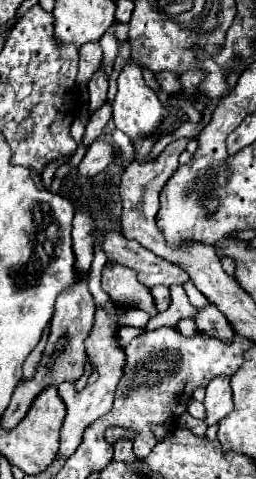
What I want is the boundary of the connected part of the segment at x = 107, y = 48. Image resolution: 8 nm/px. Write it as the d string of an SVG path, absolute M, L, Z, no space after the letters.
M117 21L107 29L107 33L101 37L101 47L103 47L103 59L105 59L105 63L107 63L107 75L111 75L111 71L113 71L113 61L115 61L115 57L117 57L117 49L119 49L119 41L115 39L115 35L113 35L113 29L115 29L115 25L117 25Z

